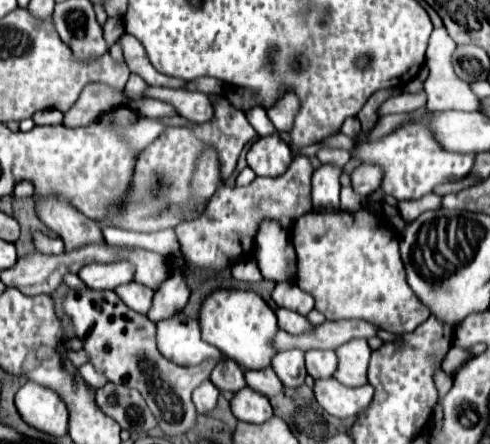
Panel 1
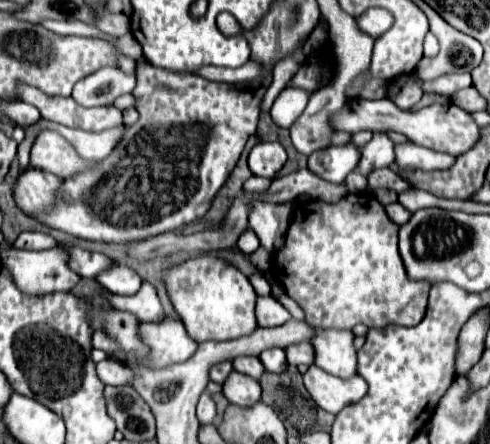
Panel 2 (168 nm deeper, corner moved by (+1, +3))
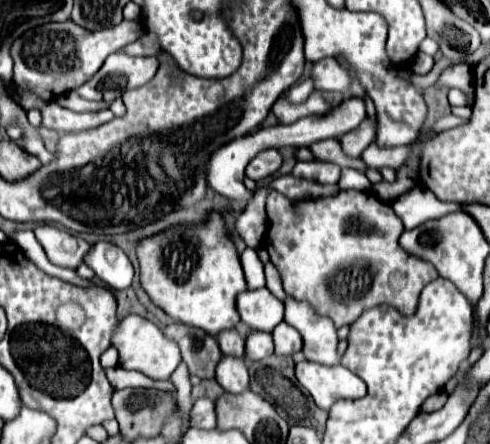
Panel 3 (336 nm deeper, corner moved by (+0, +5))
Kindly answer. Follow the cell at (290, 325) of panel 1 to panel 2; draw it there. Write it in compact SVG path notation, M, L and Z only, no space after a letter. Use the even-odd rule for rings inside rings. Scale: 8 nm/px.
M260 296L256 300L256 322L258 326L280 326L284 322L288 322L292 316L290 312L278 304L276 298L272 296Z

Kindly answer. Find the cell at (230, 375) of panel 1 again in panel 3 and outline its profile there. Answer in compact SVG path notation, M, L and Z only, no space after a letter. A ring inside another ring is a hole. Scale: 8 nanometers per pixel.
M169 324L165 334L179 344L183 362L187 362L191 374L199 378L215 378L215 368L223 354L213 336L183 324Z

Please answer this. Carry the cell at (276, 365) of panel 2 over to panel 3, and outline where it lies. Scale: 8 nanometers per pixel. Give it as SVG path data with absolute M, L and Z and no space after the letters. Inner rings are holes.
M251 332L245 340L245 356L249 360L261 360L271 356L273 350L273 336L267 332Z

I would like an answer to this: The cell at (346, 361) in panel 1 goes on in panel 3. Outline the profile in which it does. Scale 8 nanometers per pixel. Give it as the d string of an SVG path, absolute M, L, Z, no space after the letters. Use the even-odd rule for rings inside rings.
M287 298L285 322L303 336L303 354L307 360L325 366L341 364L343 356L337 352L339 336L331 318L317 316L305 302Z

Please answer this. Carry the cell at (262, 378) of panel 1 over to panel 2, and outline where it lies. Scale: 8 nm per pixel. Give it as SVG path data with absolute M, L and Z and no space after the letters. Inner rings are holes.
M238 356L238 358L232 360L232 366L234 366L234 370L238 370L242 374L248 374L248 376L252 376L256 380L264 372L264 366L260 364L260 360L256 356Z

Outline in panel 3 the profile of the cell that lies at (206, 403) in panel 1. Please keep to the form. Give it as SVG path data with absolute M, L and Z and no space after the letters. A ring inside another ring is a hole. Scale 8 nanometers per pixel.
M199 398L191 410L191 426L193 428L215 428L215 404L209 398Z

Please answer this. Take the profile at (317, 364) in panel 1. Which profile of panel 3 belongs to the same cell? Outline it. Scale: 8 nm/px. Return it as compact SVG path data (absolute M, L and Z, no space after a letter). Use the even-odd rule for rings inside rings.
M281 322L271 334L273 334L277 356L293 356L295 352L303 350L301 334L293 326L289 326L287 322Z

